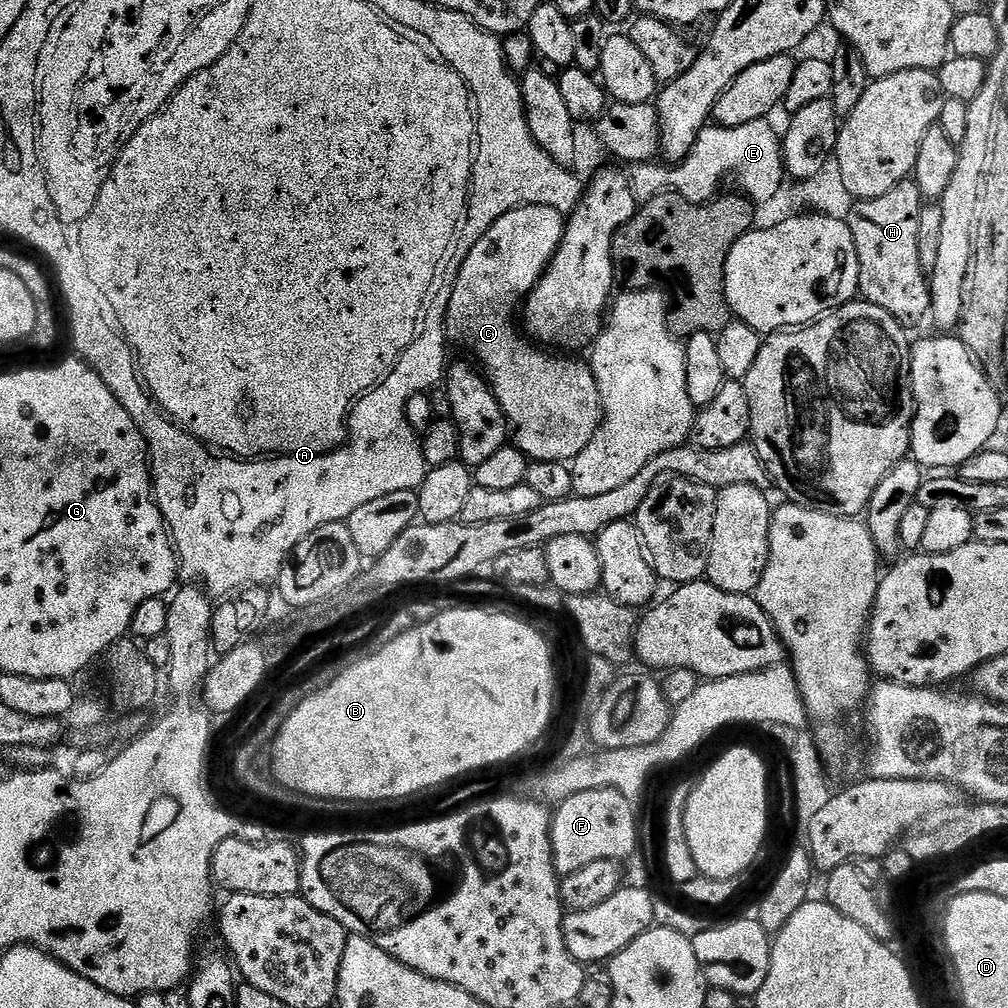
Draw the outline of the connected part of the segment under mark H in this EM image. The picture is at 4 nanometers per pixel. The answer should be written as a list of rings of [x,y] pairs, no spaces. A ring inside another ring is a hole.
[[[915,179],[903,180],[894,190],[882,194],[882,198],[856,200],[846,213],[850,234],[854,234],[854,246],[860,263],[859,295],[874,306],[882,306],[906,330],[913,330],[923,320],[929,319],[929,279],[918,258],[918,218],[922,197]]]

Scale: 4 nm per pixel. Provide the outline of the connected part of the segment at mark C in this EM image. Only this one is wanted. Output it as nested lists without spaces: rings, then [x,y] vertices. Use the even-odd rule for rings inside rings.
[[[524,204],[502,214],[502,218],[498,218],[498,222],[494,222],[482,238],[478,238],[474,247],[463,253],[448,303],[447,339],[465,348],[477,360],[475,363],[479,371],[504,411],[511,443],[532,462],[563,464],[575,460],[582,450],[586,450],[586,446],[590,446],[590,438],[594,438],[600,429],[600,421],[604,419],[602,398],[591,367],[585,361],[583,364],[576,360],[580,358],[569,358],[564,354],[547,356],[544,353],[547,351],[525,339],[518,327],[518,313],[554,258],[564,237],[565,223],[565,213],[554,210],[554,206]]]

